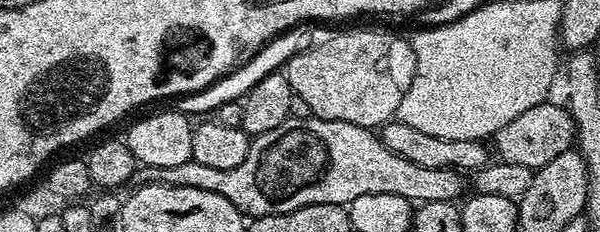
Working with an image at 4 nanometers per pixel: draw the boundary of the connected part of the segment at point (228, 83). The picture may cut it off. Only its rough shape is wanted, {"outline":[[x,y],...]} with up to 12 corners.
{"outline":[[324,25],[293,26],[197,93],[175,100],[195,117],[239,100],[296,52],[326,43]]}

